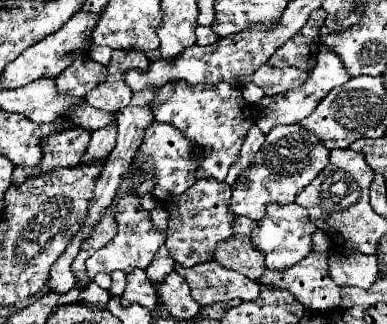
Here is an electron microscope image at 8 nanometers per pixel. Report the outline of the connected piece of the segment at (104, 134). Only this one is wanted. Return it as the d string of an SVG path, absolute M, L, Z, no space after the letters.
M103 127L91 133L91 141L81 157L81 165L85 163L97 163L97 161L105 161L107 155L113 151L115 147L115 137L117 137L117 127Z

